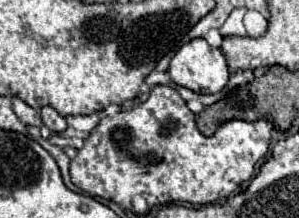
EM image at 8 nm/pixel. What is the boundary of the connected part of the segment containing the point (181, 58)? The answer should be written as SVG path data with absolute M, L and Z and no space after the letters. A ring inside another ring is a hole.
M192 39L176 51L176 55L170 61L168 75L174 85L182 85L194 93L218 93L228 83L230 71L220 49L210 47L204 39Z

